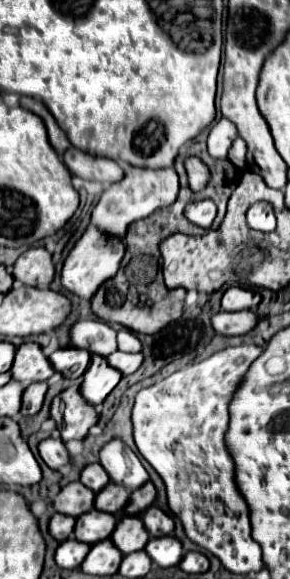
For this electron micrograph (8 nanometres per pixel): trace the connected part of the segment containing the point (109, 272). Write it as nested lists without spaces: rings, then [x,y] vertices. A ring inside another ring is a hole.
[[[90,224],[65,259],[65,265],[61,271],[63,287],[67,287],[69,291],[73,291],[83,299],[91,299],[103,281],[115,277],[123,255],[125,255],[123,243],[111,243],[111,239],[104,232]]]

